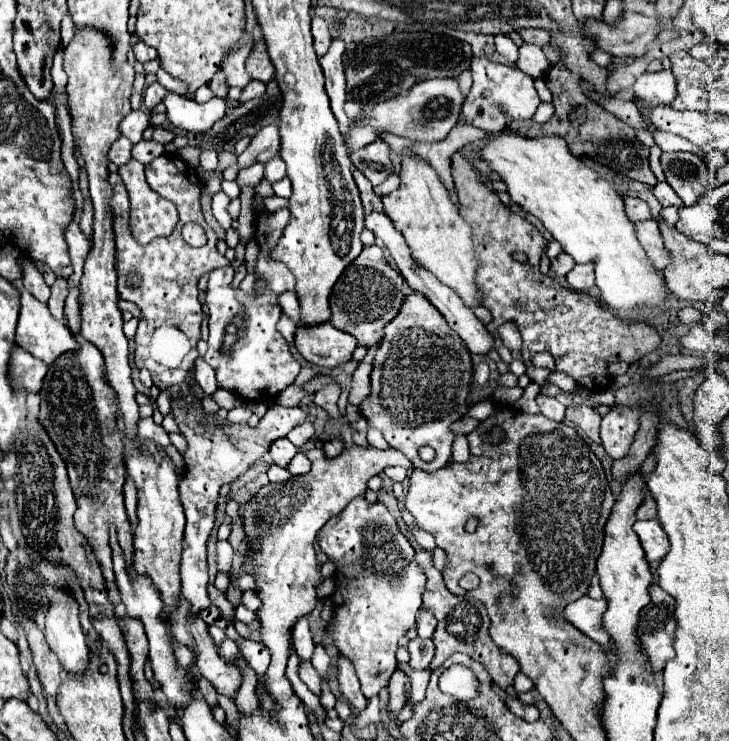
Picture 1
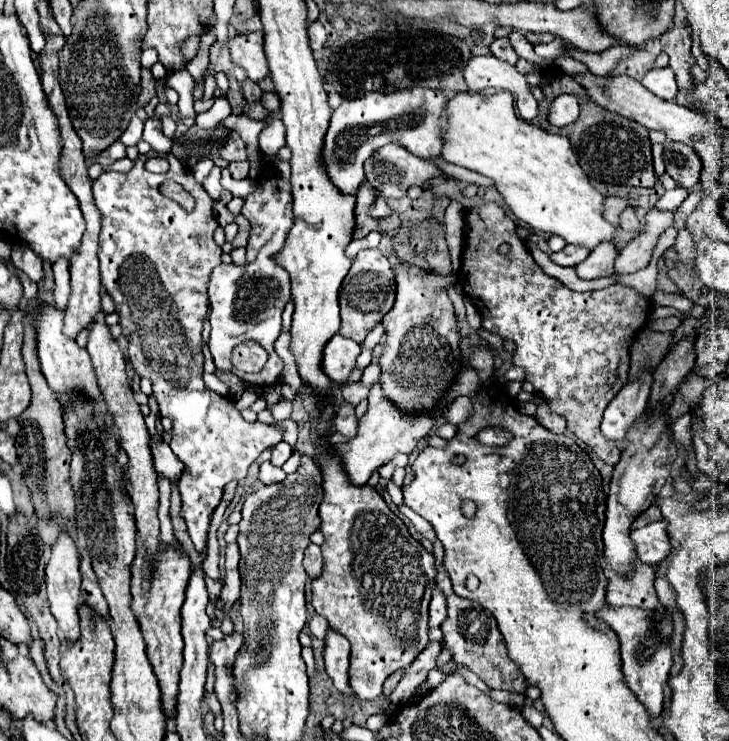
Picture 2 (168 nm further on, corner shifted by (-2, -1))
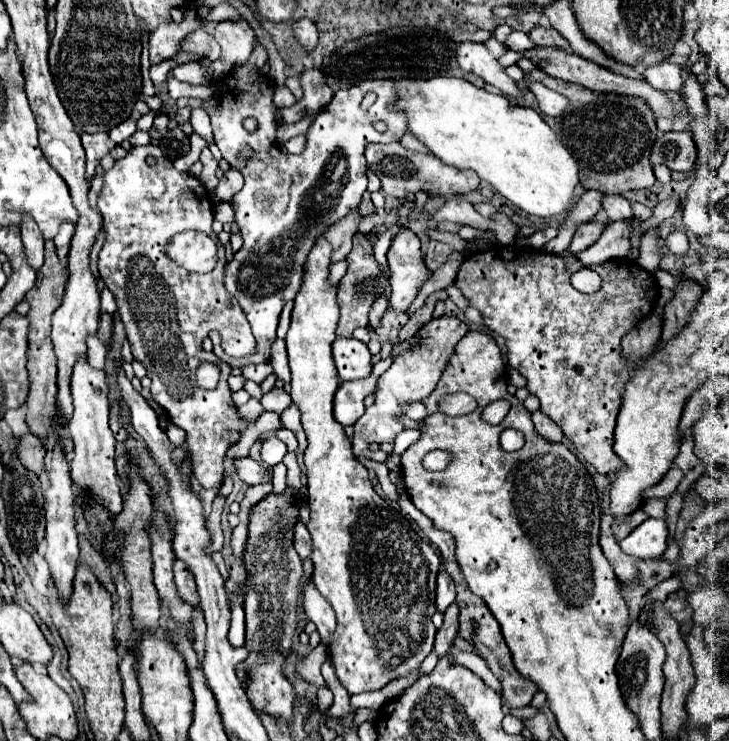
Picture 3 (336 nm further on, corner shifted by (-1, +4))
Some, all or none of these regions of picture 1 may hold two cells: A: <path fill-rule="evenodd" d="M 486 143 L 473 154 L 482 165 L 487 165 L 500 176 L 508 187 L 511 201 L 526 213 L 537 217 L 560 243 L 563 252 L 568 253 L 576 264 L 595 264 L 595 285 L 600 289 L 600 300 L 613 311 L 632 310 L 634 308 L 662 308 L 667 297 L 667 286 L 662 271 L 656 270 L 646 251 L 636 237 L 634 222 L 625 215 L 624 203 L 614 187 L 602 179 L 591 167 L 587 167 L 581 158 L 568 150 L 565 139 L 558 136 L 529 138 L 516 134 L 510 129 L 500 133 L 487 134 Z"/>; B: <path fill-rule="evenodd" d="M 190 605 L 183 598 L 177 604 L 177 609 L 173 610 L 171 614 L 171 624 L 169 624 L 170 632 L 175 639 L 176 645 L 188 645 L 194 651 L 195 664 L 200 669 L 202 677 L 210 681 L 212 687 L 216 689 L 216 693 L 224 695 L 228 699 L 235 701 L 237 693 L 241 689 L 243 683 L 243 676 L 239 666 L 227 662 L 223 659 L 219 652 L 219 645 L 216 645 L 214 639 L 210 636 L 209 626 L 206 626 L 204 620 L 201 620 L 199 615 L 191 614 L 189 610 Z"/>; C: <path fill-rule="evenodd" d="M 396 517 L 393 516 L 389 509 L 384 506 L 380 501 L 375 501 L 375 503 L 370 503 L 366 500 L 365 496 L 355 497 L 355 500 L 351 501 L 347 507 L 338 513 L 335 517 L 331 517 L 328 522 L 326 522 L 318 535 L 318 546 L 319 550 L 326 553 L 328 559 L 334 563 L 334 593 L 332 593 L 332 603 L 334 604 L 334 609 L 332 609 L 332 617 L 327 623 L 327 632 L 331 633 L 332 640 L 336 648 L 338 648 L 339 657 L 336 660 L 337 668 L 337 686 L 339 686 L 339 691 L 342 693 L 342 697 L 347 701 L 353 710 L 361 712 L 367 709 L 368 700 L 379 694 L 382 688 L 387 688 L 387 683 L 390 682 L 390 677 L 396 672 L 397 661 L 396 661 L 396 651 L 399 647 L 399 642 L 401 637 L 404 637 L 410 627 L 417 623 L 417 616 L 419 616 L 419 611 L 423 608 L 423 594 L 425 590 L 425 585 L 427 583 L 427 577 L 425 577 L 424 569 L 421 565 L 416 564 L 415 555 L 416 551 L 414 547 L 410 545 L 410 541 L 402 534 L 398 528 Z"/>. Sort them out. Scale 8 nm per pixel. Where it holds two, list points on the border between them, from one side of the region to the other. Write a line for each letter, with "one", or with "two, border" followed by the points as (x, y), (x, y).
A: one
B: one
C: two, border (339, 654), (351, 662), (360, 684), (360, 690), (368, 699)

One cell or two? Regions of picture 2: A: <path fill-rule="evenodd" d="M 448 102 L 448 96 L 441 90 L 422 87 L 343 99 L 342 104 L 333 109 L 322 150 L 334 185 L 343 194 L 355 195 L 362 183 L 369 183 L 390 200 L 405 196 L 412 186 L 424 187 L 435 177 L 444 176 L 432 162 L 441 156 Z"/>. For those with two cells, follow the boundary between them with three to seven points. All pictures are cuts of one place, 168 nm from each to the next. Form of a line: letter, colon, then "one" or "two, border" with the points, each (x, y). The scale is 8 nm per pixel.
A: two, border (431, 162), (415, 155), (399, 143), (385, 143), (363, 163), (362, 169), (365, 182)

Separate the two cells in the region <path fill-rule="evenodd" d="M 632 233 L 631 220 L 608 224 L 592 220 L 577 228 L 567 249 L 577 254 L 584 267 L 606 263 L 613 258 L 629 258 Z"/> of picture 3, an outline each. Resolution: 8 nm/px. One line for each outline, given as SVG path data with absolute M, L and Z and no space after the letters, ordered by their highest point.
M589 221L588 223L583 223L577 228L571 243L569 244L569 251L571 253L579 254L581 251L585 251L588 247L591 247L593 243L603 234L604 229L606 229L607 223L603 221Z
M631 220L609 222L599 240L576 257L584 267L606 263L613 258L629 258L631 246L629 239L632 233Z

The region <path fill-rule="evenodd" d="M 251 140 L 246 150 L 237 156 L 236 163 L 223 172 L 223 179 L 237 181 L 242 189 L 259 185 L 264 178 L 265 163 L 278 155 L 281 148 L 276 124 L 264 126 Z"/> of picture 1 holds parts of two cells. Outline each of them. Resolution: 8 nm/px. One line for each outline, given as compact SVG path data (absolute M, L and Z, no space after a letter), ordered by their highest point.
M276 124L264 126L251 140L246 150L237 156L236 163L224 169L223 179L235 180L241 170L255 163L265 164L280 153L281 142Z
M255 163L254 165L248 166L247 169L243 169L237 173L235 181L240 185L242 189L251 186L256 188L260 181L264 178L265 164Z

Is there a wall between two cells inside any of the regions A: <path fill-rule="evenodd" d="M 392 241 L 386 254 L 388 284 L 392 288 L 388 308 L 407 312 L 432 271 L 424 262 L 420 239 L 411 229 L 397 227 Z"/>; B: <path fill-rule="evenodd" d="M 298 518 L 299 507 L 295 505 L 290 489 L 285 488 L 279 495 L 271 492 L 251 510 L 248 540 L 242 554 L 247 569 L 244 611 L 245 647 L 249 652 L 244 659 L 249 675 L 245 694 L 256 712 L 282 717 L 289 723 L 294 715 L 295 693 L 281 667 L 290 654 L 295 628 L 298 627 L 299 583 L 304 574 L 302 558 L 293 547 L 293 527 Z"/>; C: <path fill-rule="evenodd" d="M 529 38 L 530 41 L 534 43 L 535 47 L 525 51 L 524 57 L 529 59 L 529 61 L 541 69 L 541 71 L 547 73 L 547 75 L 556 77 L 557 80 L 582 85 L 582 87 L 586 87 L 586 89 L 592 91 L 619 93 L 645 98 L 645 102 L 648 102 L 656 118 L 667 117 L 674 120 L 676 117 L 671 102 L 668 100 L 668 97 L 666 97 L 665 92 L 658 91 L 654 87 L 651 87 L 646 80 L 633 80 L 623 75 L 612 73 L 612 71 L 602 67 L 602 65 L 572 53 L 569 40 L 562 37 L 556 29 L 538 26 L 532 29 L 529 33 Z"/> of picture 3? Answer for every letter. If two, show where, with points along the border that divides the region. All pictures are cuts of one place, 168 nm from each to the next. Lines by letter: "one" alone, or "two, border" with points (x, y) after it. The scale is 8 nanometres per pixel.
A: one
B: one
C: two, border (535, 46), (555, 46), (570, 51)

